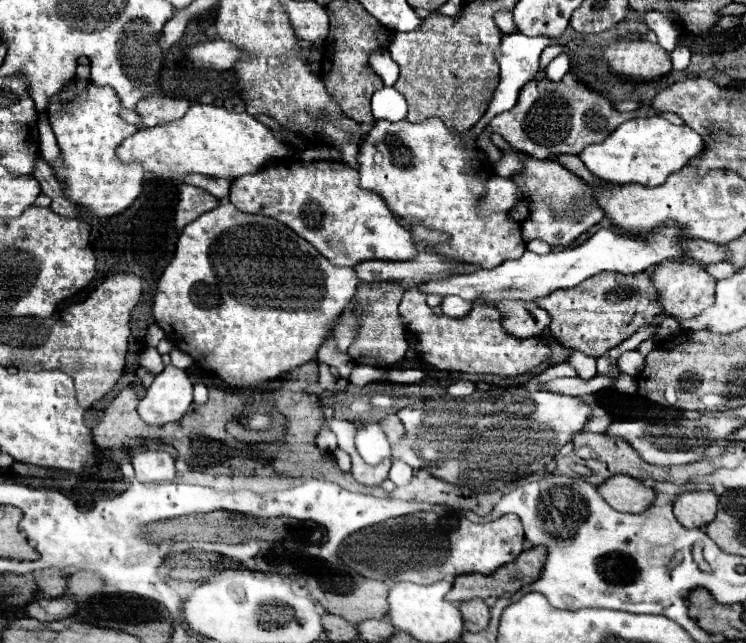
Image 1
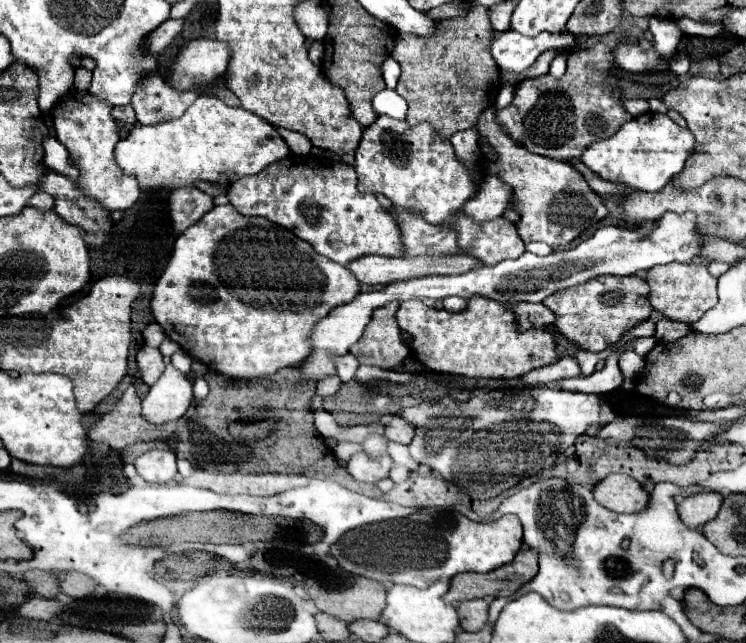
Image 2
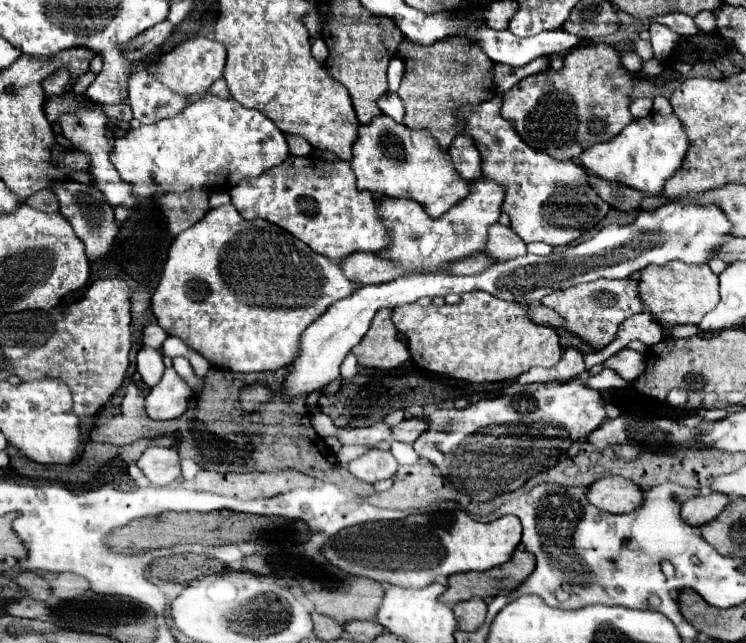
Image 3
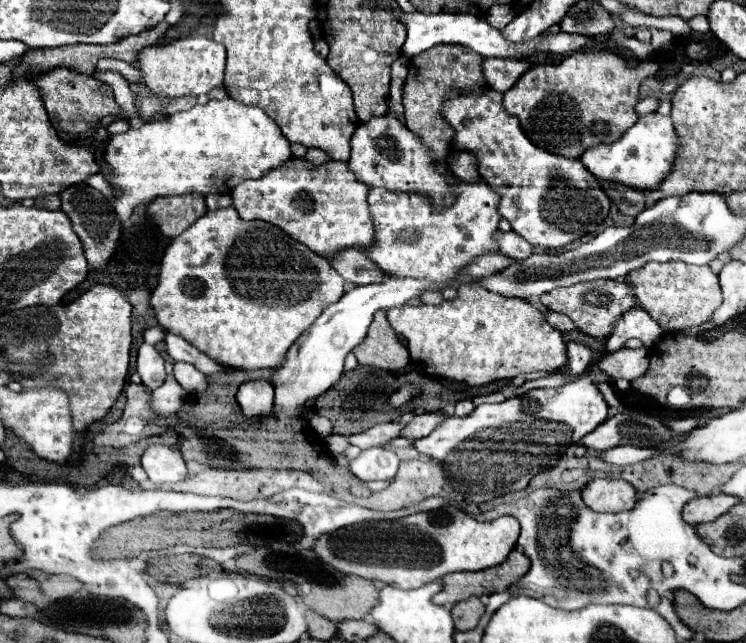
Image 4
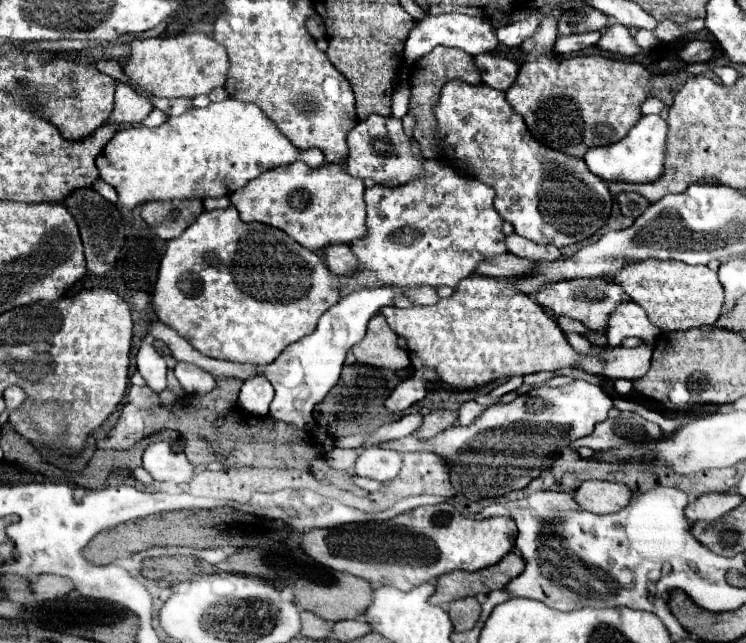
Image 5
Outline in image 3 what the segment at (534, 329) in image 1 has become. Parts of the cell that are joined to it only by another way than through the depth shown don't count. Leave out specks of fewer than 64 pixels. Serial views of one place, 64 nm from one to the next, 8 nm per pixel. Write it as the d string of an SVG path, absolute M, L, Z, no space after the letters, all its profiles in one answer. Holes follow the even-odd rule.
M526 306L528 308L528 314L530 314L530 320L534 320L536 324L542 324L542 326L550 326L550 328L560 328L564 326L564 320L558 316L558 312L554 312L552 308L548 306Z

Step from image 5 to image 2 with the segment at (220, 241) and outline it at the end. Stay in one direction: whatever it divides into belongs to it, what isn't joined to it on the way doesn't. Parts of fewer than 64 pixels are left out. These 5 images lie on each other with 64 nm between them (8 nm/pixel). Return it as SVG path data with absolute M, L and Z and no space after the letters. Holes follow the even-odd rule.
M226 204L226 206L214 206L208 214L204 214L196 224L186 228L176 238L172 258L168 262L168 268L162 272L160 280L156 282L150 306L152 306L152 314L154 314L156 322L162 326L166 336L170 340L176 340L176 344L180 344L180 348L186 354L190 354L196 360L202 360L210 370L214 370L218 374L224 374L228 378L250 380L250 378L272 376L272 374L276 374L282 368L302 364L310 356L310 352L312 352L312 344L310 344L312 328L322 318L326 318L336 306L352 302L358 292L360 292L360 282L356 280L356 276L352 276L352 272L346 266L340 266L336 262L320 256L318 252L314 252L314 248L308 242L300 240L294 232L290 232L290 230L286 230L286 228L274 224L274 222L268 222L266 218L260 218L260 216L256 216L256 218L254 216L244 216L232 204Z

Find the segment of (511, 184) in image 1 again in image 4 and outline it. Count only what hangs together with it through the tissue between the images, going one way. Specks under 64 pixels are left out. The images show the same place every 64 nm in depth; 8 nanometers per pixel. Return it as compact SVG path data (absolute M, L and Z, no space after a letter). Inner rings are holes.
M456 180L456 190L456 202L444 212L436 212L426 196L372 188L368 202L376 224L376 240L368 250L364 250L364 254L392 276L428 278L436 282L456 280L460 268L464 268L472 258L496 250L492 232L498 230L500 220L498 192L494 192L494 188L482 180L474 184Z

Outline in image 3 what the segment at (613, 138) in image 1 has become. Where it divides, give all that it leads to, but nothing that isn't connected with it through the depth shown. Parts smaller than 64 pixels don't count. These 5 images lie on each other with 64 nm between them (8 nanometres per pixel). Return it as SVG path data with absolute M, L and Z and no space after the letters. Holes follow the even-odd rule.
M650 112L644 118L632 120L618 136L608 142L600 142L588 148L580 162L592 174L608 180L620 182L630 188L636 188L644 194L660 194L666 180L680 170L680 164L688 152L688 136L680 124L680 120L670 114L662 116L658 112Z

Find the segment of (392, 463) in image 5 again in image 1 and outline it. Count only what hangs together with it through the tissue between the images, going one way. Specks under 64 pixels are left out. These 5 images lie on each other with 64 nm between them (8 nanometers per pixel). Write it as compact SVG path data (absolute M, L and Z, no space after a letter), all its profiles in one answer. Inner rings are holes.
M354 450L352 452L352 476L360 482L360 484L364 484L364 486L380 486L386 478L388 478L388 472L390 472L390 460L382 460L380 464L376 464L376 466L370 466L370 464L366 464L360 456L358 456L358 452Z

